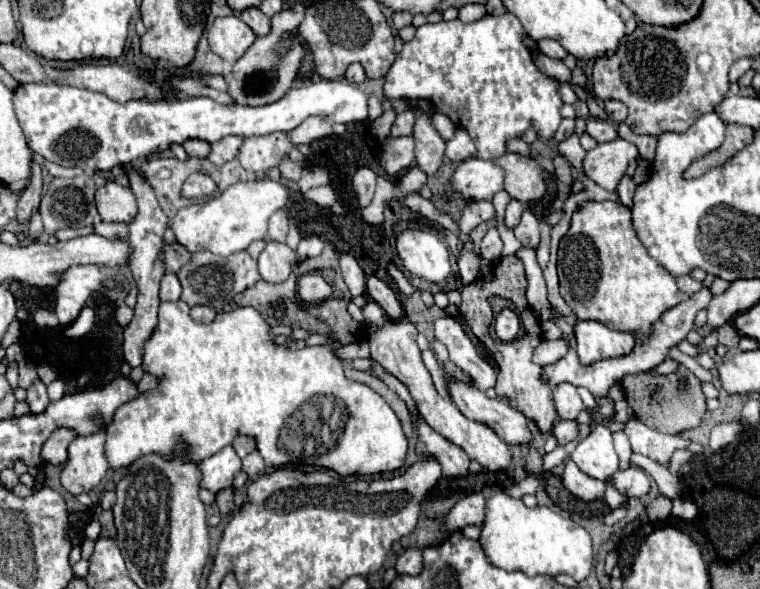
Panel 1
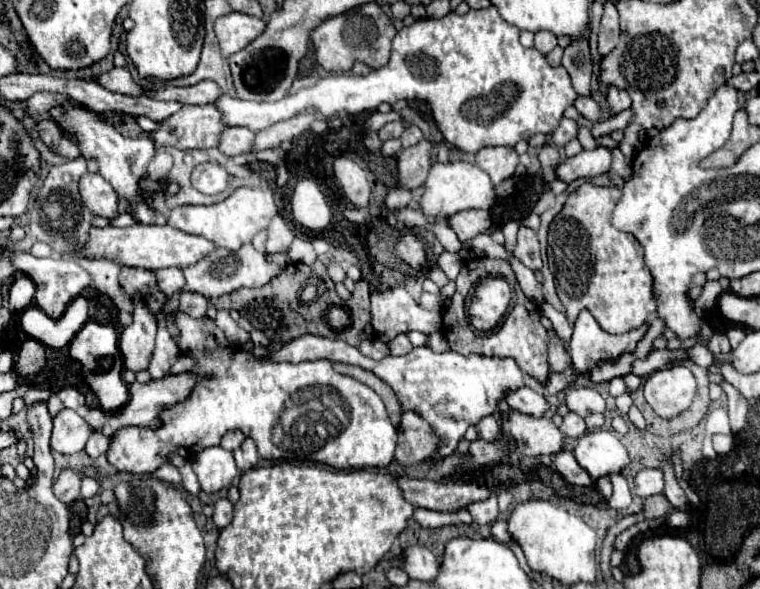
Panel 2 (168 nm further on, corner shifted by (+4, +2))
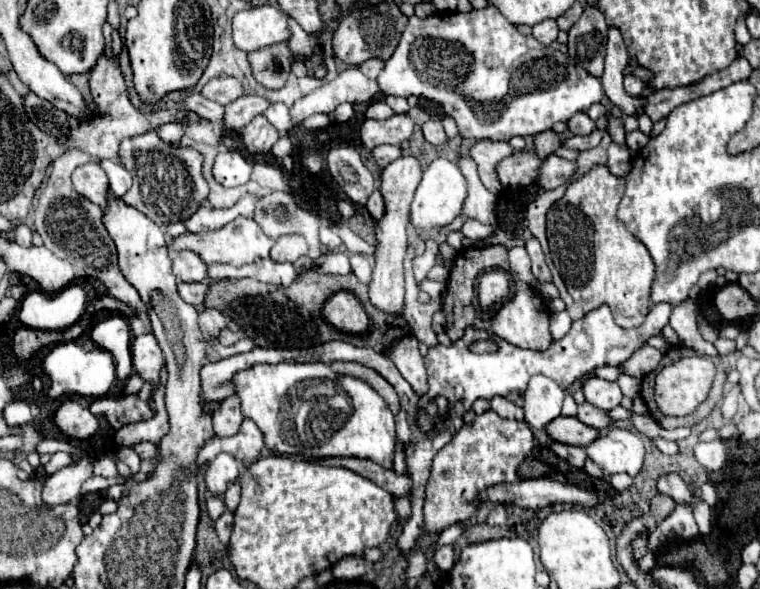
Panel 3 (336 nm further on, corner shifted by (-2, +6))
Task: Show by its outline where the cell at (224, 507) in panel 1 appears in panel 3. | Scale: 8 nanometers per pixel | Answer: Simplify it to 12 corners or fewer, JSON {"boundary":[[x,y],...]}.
{"boundary":[[229,510],[215,522],[223,546],[229,546],[233,514]]}

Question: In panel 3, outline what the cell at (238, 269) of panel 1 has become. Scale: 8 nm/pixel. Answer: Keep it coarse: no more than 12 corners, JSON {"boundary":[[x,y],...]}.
{"boundary":[[271,258],[241,268],[217,266],[211,278],[253,278],[289,286],[295,280],[293,264]]}

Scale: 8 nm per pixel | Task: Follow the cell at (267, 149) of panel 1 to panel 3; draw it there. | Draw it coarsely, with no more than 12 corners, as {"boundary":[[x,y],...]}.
{"boundary":[[359,68],[309,92],[291,108],[299,124],[341,102],[369,102],[379,84]]}

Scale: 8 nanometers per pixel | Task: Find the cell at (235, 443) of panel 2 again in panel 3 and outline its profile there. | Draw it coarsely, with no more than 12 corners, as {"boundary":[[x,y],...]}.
{"boundary":[[239,396],[213,412],[217,436],[235,436],[243,422]]}

